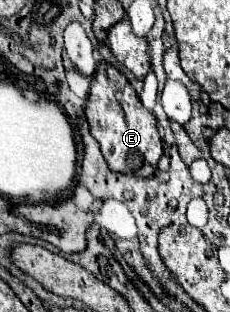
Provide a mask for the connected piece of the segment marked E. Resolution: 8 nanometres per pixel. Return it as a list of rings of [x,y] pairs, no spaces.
[[[99,63],[97,75],[93,75],[91,79],[85,117],[89,121],[89,131],[101,145],[101,153],[111,171],[143,179],[153,177],[157,163],[163,155],[163,141],[157,131],[157,121],[141,105],[127,77],[109,63]]]

